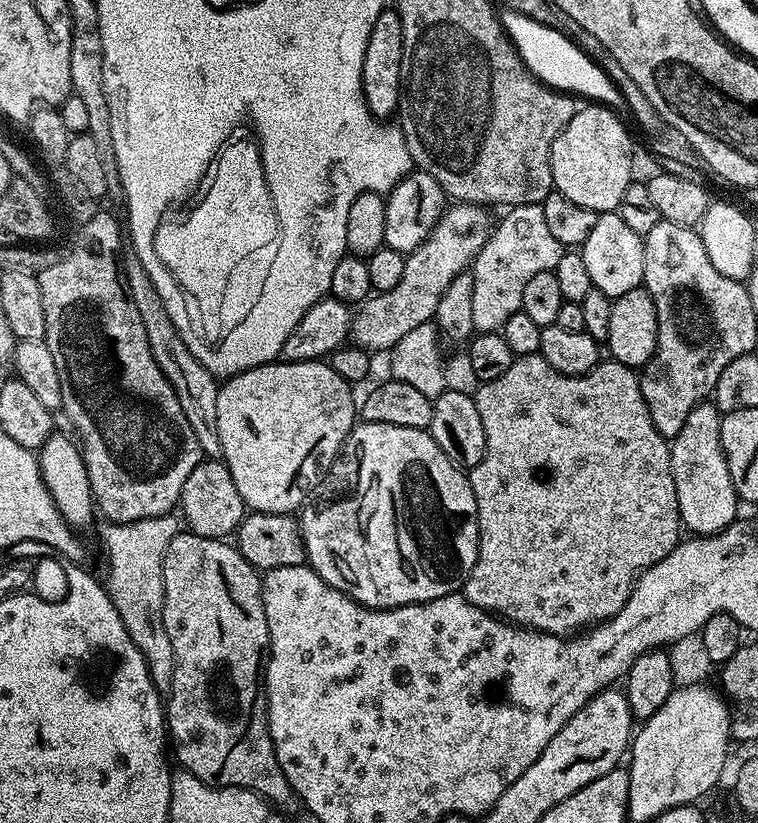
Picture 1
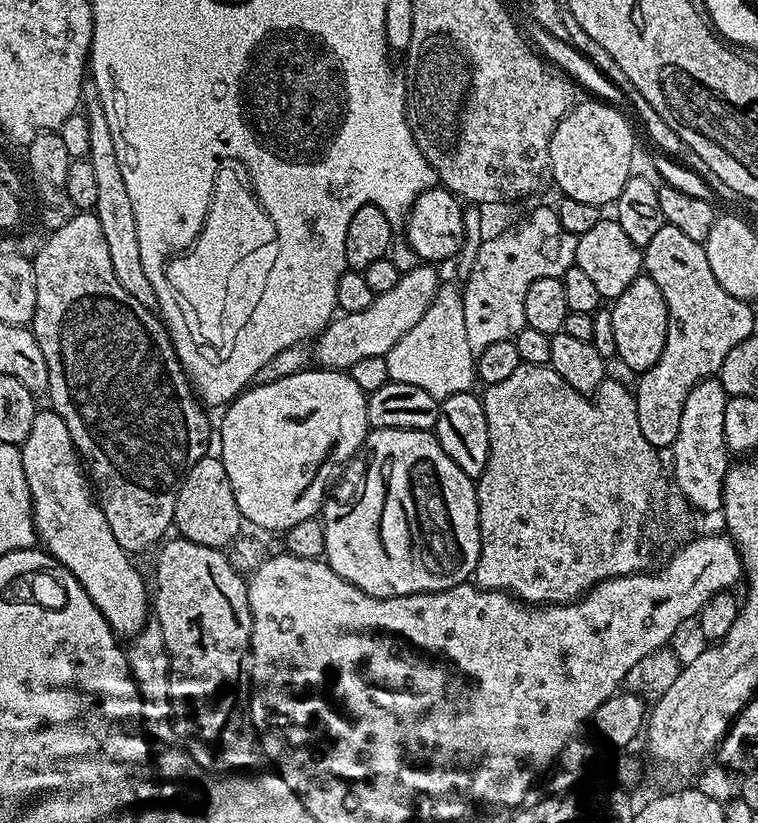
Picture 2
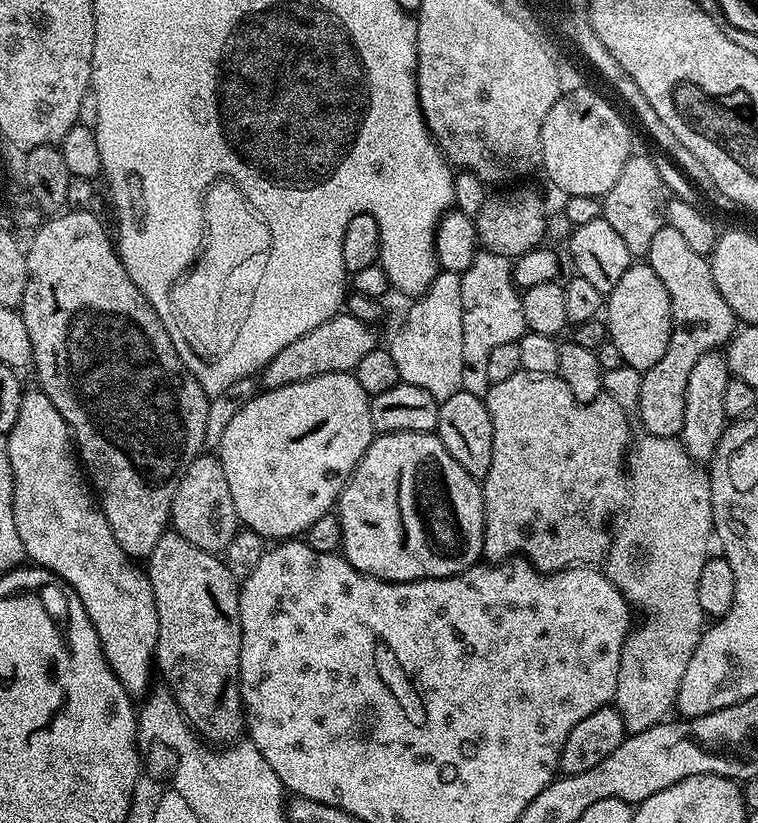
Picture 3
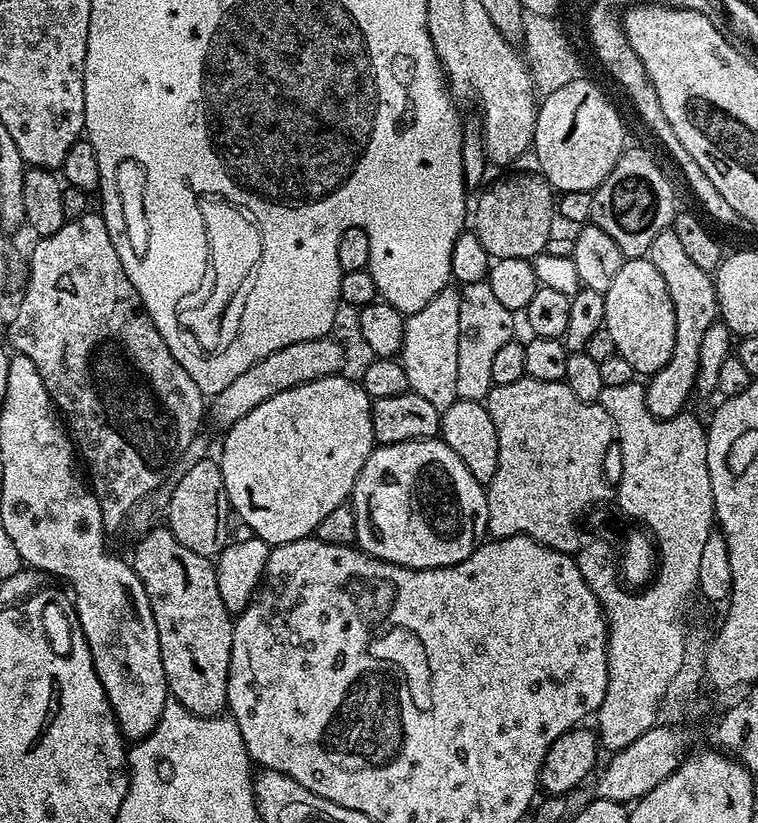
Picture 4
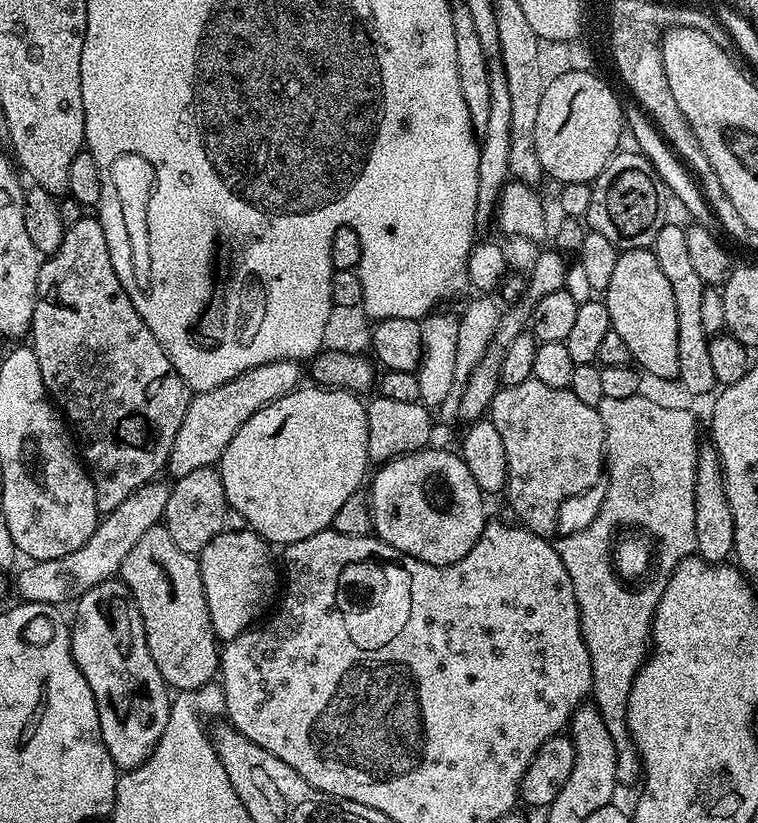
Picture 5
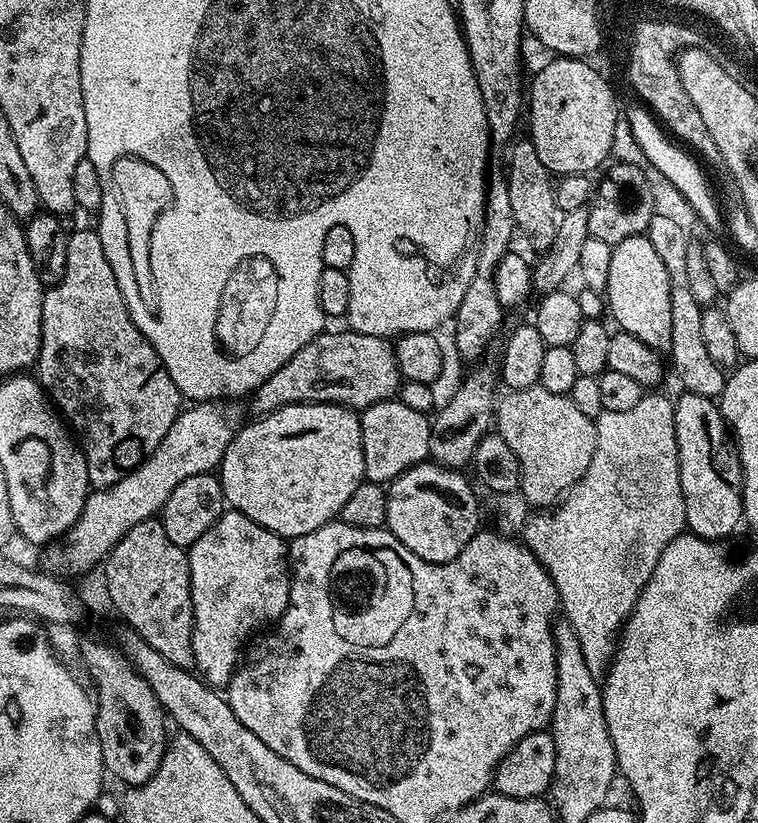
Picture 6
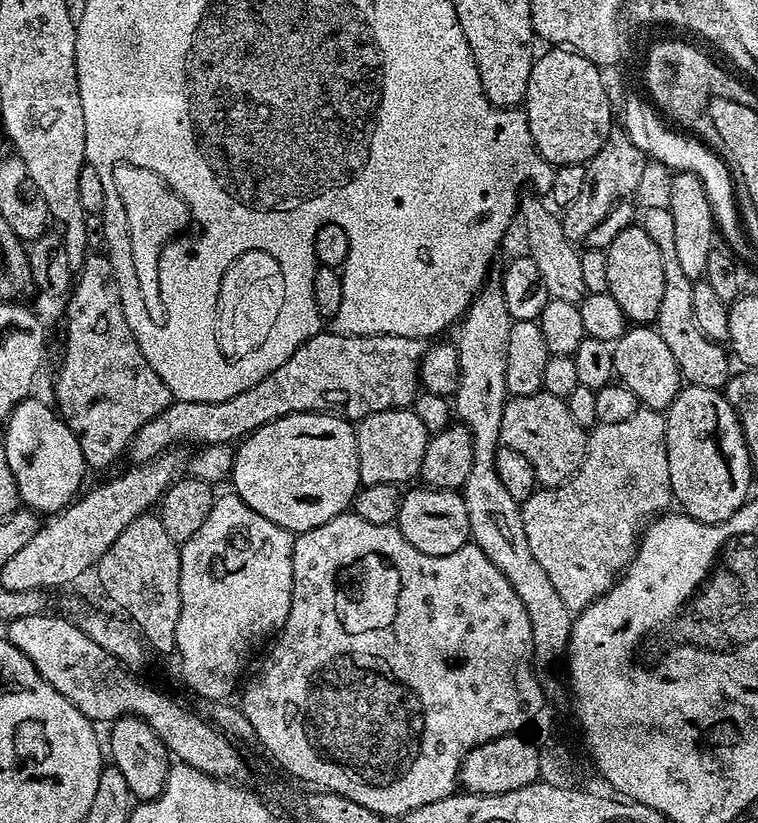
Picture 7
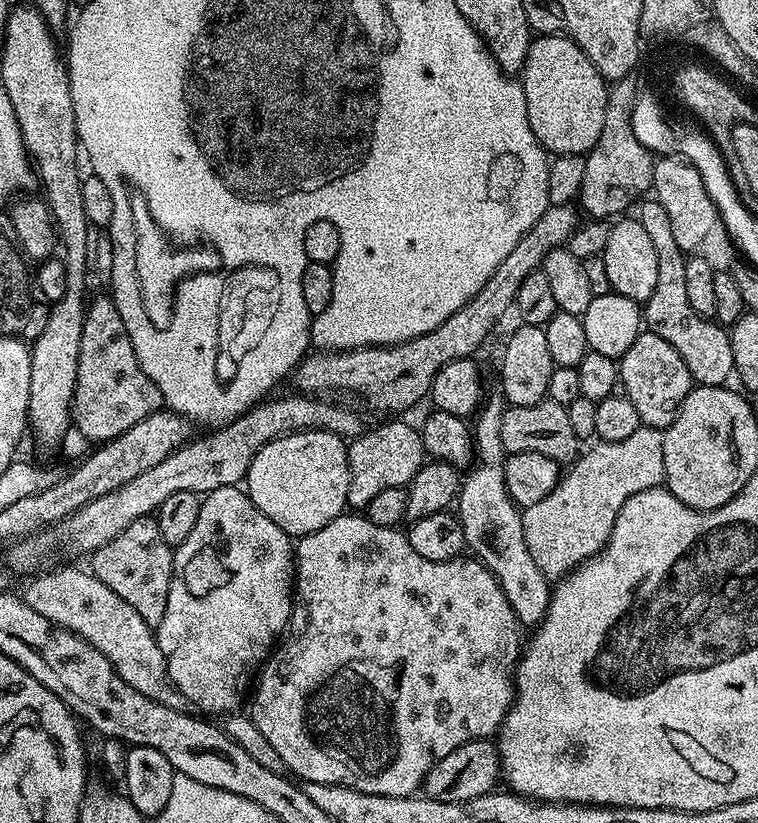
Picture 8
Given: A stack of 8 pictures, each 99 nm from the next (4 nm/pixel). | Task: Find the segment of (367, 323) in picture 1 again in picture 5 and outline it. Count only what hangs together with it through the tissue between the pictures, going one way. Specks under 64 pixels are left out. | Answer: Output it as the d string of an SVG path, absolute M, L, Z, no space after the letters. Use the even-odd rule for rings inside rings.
M298 360L268 362L266 366L254 366L254 370L238 374L238 378L230 378L230 382L222 386L214 386L214 390L195 393L188 404L186 418L182 418L178 438L174 438L167 471L179 478L190 474L190 470L219 465L226 446L230 446L230 438L234 438L234 434L242 430L250 417L258 414L258 410L262 410L279 396L290 394L301 387L300 368L302 364Z

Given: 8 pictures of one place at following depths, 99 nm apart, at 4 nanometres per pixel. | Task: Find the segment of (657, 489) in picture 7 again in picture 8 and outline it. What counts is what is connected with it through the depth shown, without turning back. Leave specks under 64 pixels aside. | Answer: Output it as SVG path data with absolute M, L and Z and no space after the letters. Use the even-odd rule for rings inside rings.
M641 426L622 442L593 443L593 448L588 453L585 451L561 475L553 492L546 494L542 502L523 509L528 553L549 581L559 581L592 557L599 556L608 545L622 506L636 494L642 494L642 490L664 484L663 441L661 429Z

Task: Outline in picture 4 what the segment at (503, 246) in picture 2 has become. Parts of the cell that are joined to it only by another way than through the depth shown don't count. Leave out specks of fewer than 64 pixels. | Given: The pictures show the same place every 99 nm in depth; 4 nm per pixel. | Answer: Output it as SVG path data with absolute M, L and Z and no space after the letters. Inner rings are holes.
M486 280L463 285L459 302L458 359L456 367L457 399L485 401L492 382L491 363L495 352L513 339L515 313L501 304Z

